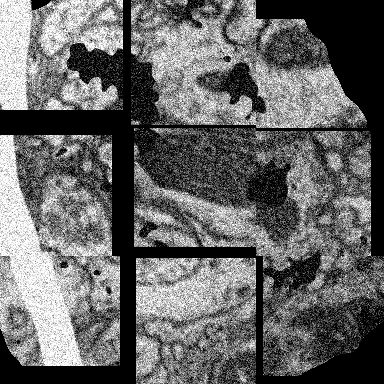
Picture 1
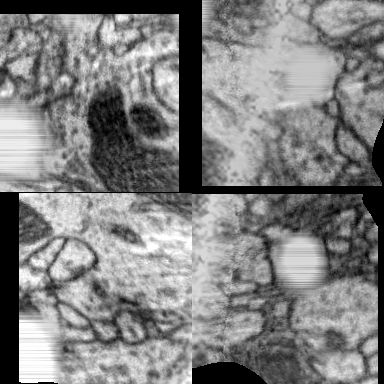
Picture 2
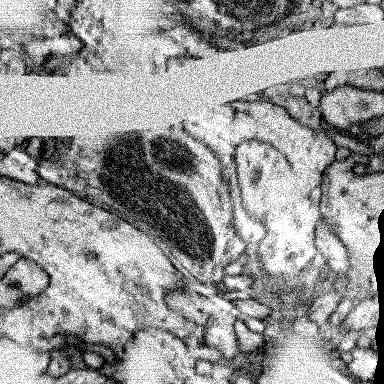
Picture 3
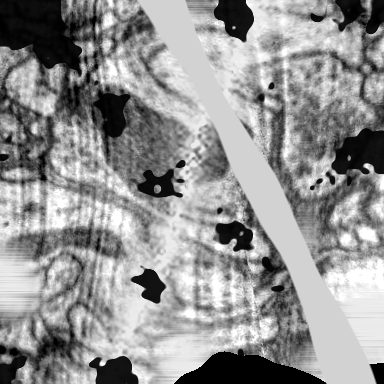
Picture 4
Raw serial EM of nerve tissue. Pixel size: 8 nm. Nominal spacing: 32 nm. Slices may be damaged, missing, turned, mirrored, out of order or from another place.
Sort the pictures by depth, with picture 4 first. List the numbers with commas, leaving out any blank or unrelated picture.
4, 1, 2, 3

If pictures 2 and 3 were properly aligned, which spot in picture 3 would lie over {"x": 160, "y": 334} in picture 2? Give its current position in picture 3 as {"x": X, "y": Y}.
{"x": 88, "y": 366}

